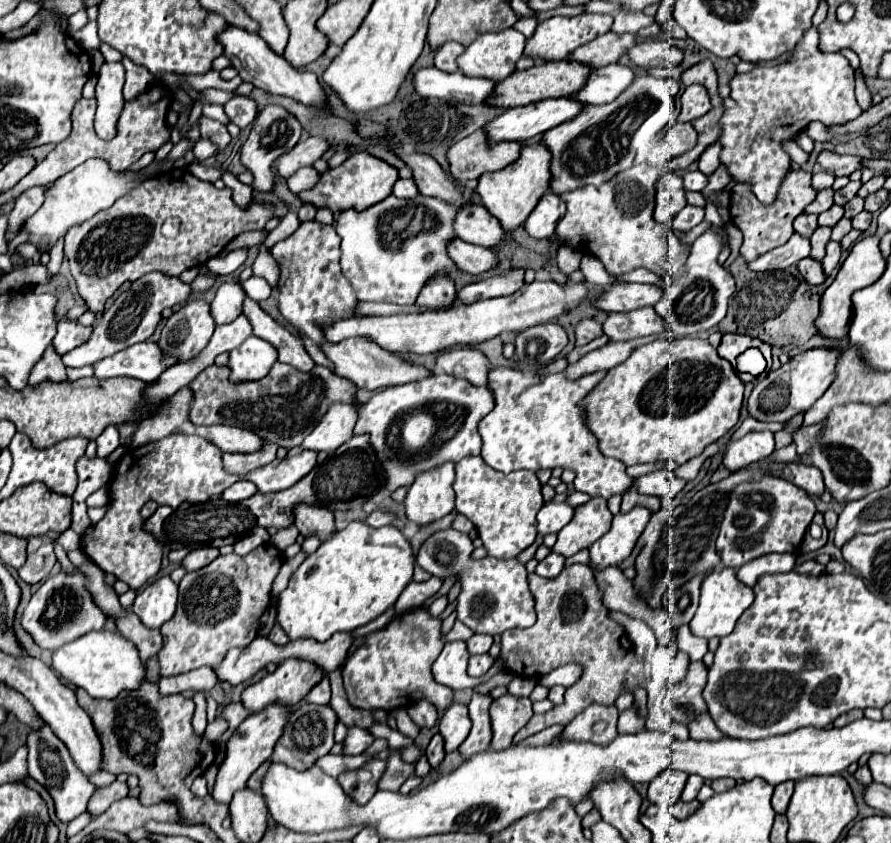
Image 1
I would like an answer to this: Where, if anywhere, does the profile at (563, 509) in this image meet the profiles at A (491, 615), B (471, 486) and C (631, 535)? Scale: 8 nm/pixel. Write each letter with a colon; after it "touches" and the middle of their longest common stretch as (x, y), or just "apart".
A: apart
B: touches (536, 519)
C: apart

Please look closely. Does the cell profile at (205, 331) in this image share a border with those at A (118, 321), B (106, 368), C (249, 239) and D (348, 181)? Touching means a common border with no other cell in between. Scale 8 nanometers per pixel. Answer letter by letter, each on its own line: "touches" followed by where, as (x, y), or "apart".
A: touches (182, 303)
B: touches (168, 353)
C: apart
D: apart

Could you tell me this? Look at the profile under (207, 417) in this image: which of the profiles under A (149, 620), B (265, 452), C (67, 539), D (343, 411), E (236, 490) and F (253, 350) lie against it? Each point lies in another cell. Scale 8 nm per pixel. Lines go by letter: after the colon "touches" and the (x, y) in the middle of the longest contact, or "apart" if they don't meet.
A: apart
B: touches (273, 442)
C: apart
D: touches (322, 417)
E: apart
F: touches (251, 380)

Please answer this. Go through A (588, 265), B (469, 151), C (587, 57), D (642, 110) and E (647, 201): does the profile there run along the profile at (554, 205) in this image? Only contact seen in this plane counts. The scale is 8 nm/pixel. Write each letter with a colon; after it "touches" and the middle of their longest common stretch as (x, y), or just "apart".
A: apart
B: apart
C: apart
D: touches (555, 192)
E: touches (564, 213)

